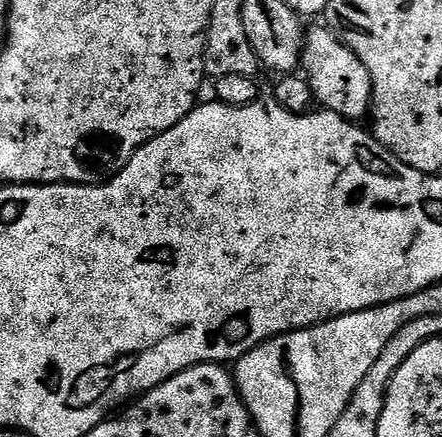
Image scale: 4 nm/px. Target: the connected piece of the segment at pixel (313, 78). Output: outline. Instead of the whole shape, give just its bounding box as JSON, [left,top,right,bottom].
[300,25,373,120]

